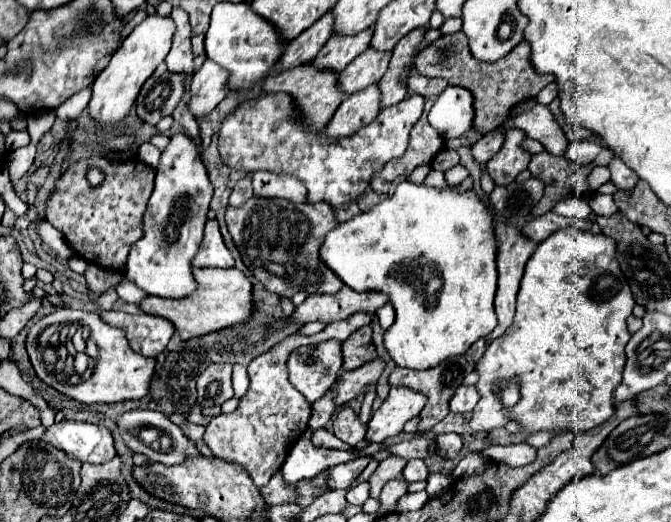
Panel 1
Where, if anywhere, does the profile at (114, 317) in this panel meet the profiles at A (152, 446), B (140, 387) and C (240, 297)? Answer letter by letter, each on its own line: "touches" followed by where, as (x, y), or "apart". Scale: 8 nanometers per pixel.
A: apart
B: touches (125, 337)
C: touches (161, 317)

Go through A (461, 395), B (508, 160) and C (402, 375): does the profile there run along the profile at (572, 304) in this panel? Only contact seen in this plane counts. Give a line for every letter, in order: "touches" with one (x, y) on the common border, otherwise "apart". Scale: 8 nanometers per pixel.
A: touches (478, 399)
B: apart
C: touches (481, 356)

